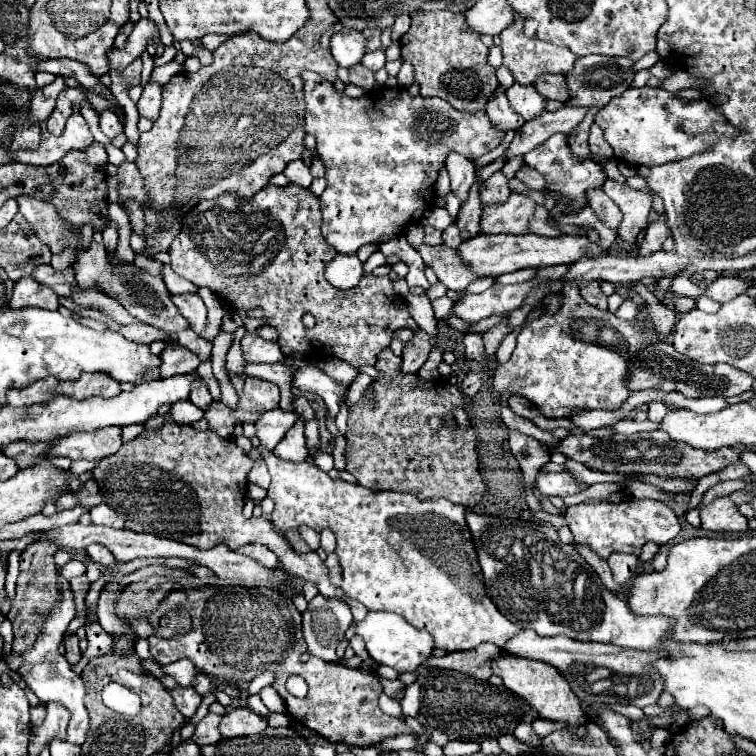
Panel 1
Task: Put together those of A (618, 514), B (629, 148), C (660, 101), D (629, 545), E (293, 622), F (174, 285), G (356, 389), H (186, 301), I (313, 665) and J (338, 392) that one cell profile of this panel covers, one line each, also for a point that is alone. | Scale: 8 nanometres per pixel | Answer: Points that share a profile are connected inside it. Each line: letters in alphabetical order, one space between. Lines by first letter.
A D
B C
E I
F
G
H
J

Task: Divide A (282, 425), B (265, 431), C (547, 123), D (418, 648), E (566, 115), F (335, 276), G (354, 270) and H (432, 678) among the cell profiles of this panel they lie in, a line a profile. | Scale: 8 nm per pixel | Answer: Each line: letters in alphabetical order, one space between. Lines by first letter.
A B
C E
D
F G
H

